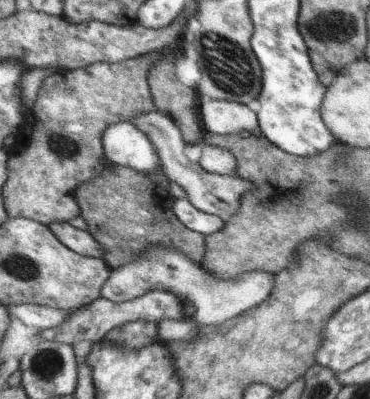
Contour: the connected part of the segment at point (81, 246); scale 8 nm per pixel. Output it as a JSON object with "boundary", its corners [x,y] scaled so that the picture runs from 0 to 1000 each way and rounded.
{"boundary":[[[154,556],[135,564],[135,576],[151,596],[189,627],[243,647],[289,647],[289,627],[278,612],[254,591],[249,579],[203,574],[184,556]]]}

